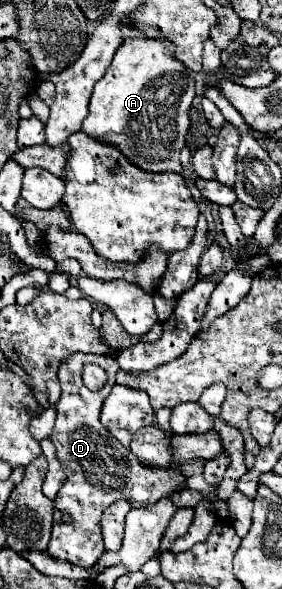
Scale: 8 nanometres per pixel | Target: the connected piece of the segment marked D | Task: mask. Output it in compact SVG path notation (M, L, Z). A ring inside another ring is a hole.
M73 353L59 365L59 381L63 393L57 401L57 421L51 433L51 441L57 449L57 459L61 461L67 479L55 497L53 533L47 553L53 559L69 561L81 567L93 567L105 551L99 529L99 519L105 505L115 503L119 497L129 497L133 507L143 507L185 487L181 475L173 467L145 469L143 465L139 465L139 461L135 461L135 455L129 449L119 447L121 455L117 455L119 451L113 449L109 433L99 421L99 409L103 405L103 397L107 395L107 391L111 391L111 387L116 384L119 369L119 363L109 355L83 353ZM85 363L95 363L105 369L109 381L103 389L91 391L85 387L81 377Z

